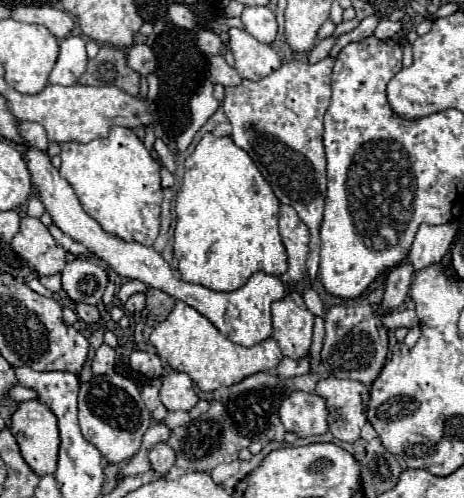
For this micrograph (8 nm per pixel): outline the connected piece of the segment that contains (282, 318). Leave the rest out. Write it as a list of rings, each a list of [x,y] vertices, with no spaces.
[[[289,293],[285,299],[273,303],[273,339],[279,343],[281,353],[289,359],[303,359],[309,355],[311,347],[311,333],[313,333],[313,315],[305,307],[303,297],[299,293]]]

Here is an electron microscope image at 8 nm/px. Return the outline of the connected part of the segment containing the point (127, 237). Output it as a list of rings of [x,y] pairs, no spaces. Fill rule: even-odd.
[[[113,127],[107,137],[89,143],[67,141],[61,145],[61,161],[59,173],[73,185],[81,207],[103,227],[103,231],[121,241],[137,241],[147,247],[153,245],[159,235],[163,197],[159,165],[131,129]]]

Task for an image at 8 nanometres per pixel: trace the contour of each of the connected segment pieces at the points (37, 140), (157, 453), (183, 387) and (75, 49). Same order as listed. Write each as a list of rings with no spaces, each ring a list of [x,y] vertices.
[[[19,123],[19,131],[21,131],[23,139],[25,139],[31,147],[41,149],[41,151],[47,151],[49,139],[47,139],[47,135],[45,135],[43,125],[39,125],[39,123]]]
[[[157,443],[151,451],[149,451],[149,461],[151,467],[159,473],[167,473],[173,465],[175,465],[175,453],[167,443]]]
[[[171,371],[167,377],[163,377],[161,401],[169,411],[179,411],[179,409],[189,411],[191,407],[195,407],[199,397],[193,389],[191,377],[179,371]]]
[[[71,35],[61,41],[59,59],[51,71],[49,83],[57,85],[75,85],[79,77],[87,69],[87,53],[85,53],[85,39]]]

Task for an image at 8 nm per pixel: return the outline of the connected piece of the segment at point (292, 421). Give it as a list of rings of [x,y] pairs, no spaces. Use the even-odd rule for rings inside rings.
[[[293,391],[279,407],[279,419],[285,431],[297,437],[311,437],[327,433],[329,409],[325,399],[305,391]]]

